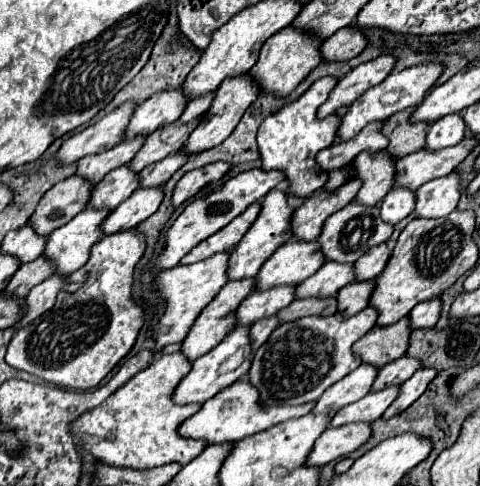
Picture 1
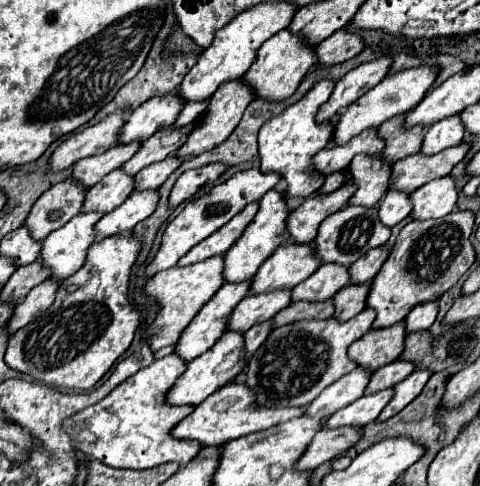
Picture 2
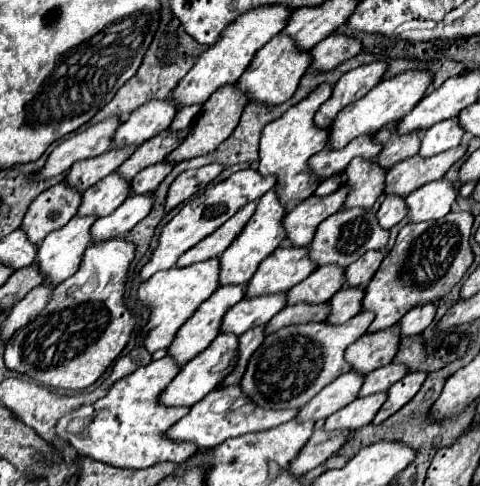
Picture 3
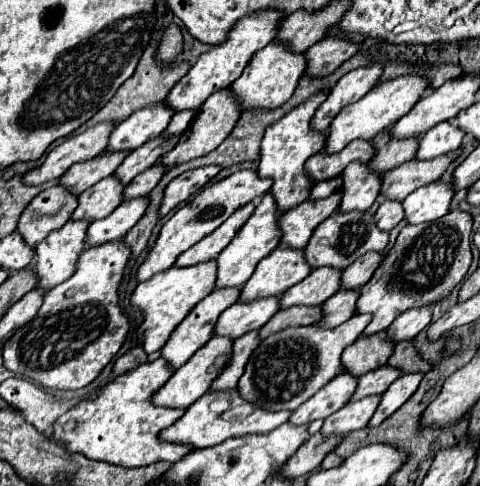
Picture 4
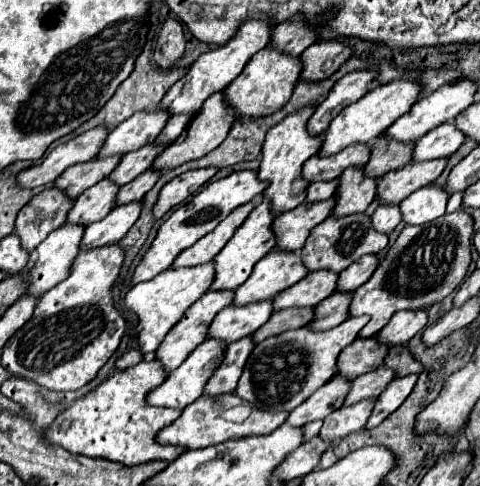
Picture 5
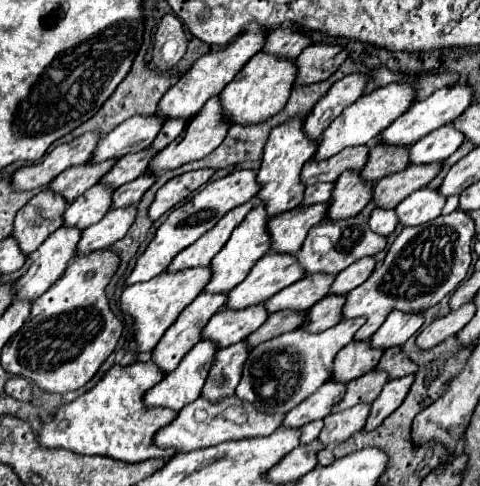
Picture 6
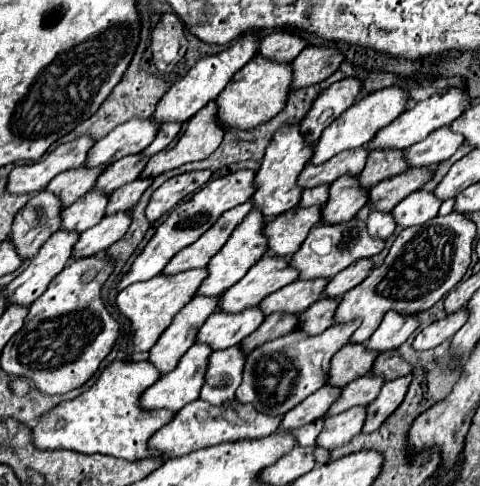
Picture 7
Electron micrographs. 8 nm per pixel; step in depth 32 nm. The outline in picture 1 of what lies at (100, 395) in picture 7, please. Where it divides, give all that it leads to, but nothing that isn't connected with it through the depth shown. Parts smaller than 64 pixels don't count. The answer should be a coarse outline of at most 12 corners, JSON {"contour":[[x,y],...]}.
{"contour":[[160,356],[72,422],[110,466],[188,464],[208,446],[172,400],[188,372]]}

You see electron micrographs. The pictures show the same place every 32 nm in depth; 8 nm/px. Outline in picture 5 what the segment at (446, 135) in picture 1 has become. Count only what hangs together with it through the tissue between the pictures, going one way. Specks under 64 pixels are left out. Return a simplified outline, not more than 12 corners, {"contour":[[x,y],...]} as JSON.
{"contour":[[444,122],[416,140],[412,160],[454,154],[464,132]]}

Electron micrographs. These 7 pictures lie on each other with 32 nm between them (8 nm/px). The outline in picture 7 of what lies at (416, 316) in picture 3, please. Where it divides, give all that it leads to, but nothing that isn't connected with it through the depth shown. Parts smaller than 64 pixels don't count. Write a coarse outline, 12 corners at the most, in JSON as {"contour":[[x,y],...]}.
{"contour":[[388,312],[366,342],[376,352],[400,348],[420,322]]}

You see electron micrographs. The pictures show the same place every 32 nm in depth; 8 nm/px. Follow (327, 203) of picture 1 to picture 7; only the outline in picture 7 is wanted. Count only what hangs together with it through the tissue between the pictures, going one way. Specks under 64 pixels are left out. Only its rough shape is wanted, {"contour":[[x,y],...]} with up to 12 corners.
{"contour":[[322,206],[294,208],[264,228],[270,252],[296,254]]}

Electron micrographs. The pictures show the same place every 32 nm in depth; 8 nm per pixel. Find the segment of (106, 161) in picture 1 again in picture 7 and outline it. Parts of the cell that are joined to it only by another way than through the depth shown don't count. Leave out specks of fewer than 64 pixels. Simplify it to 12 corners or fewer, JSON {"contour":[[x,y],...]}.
{"contour":[[108,164],[66,170],[46,190],[70,206],[96,184]]}

